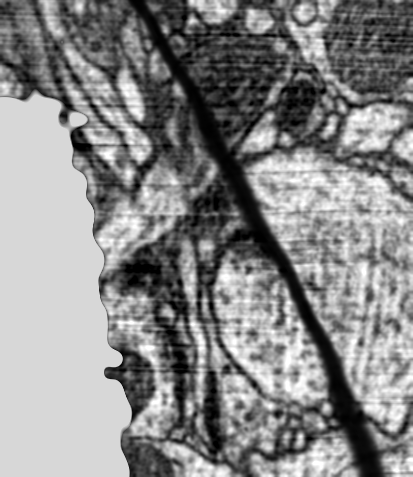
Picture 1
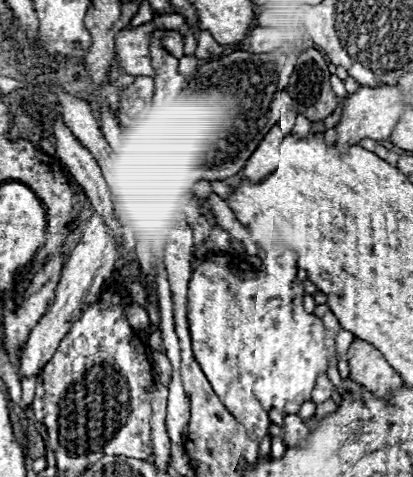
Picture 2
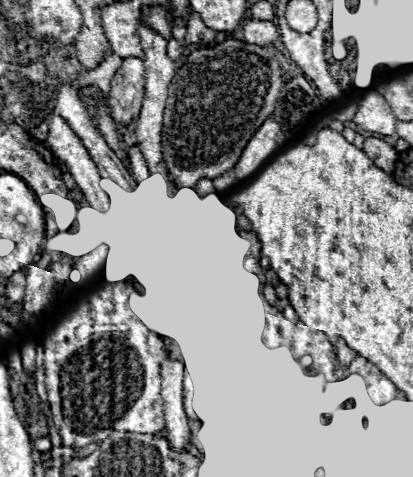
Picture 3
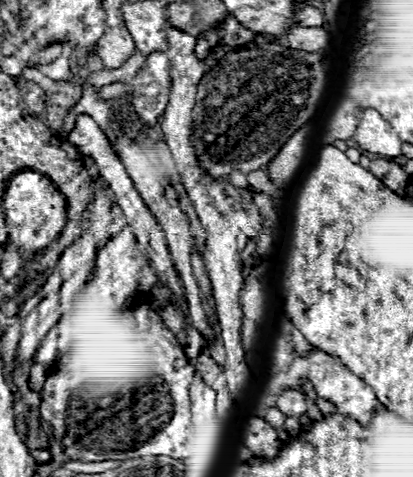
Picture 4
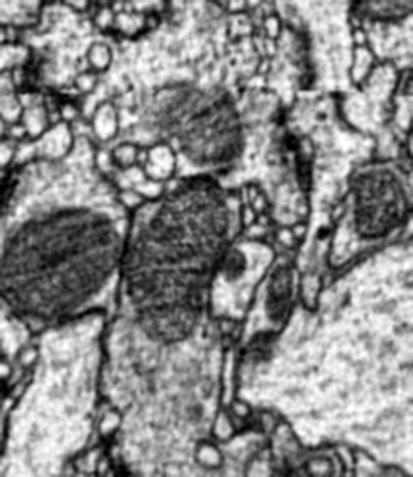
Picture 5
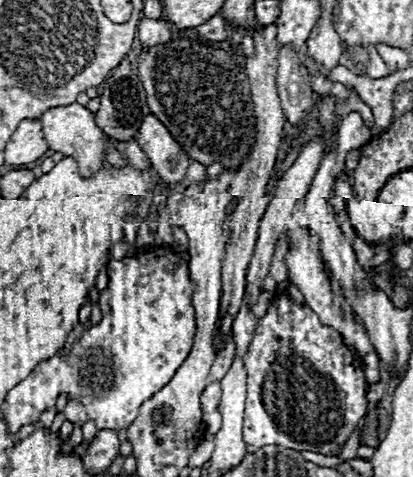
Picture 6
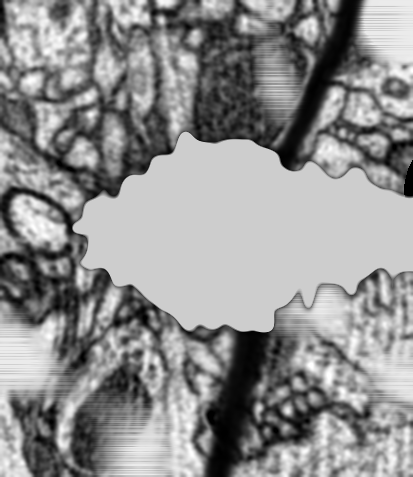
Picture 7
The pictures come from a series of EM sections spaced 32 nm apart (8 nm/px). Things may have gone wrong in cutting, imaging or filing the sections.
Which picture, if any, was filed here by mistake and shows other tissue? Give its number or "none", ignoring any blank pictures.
5

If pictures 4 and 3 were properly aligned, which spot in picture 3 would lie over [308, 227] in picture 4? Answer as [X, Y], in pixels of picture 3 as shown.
[306, 213]

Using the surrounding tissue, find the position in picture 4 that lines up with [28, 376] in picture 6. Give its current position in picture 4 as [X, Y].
[350, 371]

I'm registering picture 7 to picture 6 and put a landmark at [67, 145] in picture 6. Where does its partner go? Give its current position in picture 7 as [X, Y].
[324, 118]

